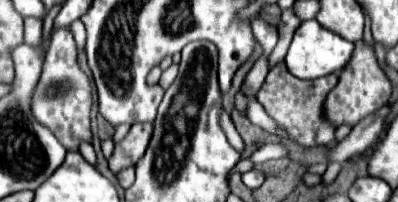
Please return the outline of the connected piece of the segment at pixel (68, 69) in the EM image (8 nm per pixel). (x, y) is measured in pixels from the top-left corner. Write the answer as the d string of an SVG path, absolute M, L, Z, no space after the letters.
M56 28L52 32L50 48L44 58L44 68L40 76L40 84L34 94L34 116L46 124L56 138L68 148L76 148L80 140L90 142L90 106L92 106L92 90L88 76L78 68L78 52L76 42L70 28Z

